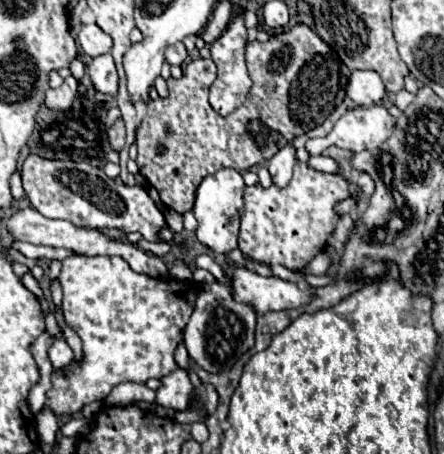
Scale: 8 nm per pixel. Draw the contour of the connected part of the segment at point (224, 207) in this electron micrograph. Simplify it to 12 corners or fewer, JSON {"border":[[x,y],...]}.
{"border":[[233,168],[195,190],[195,236],[217,254],[237,248],[243,178]]}

